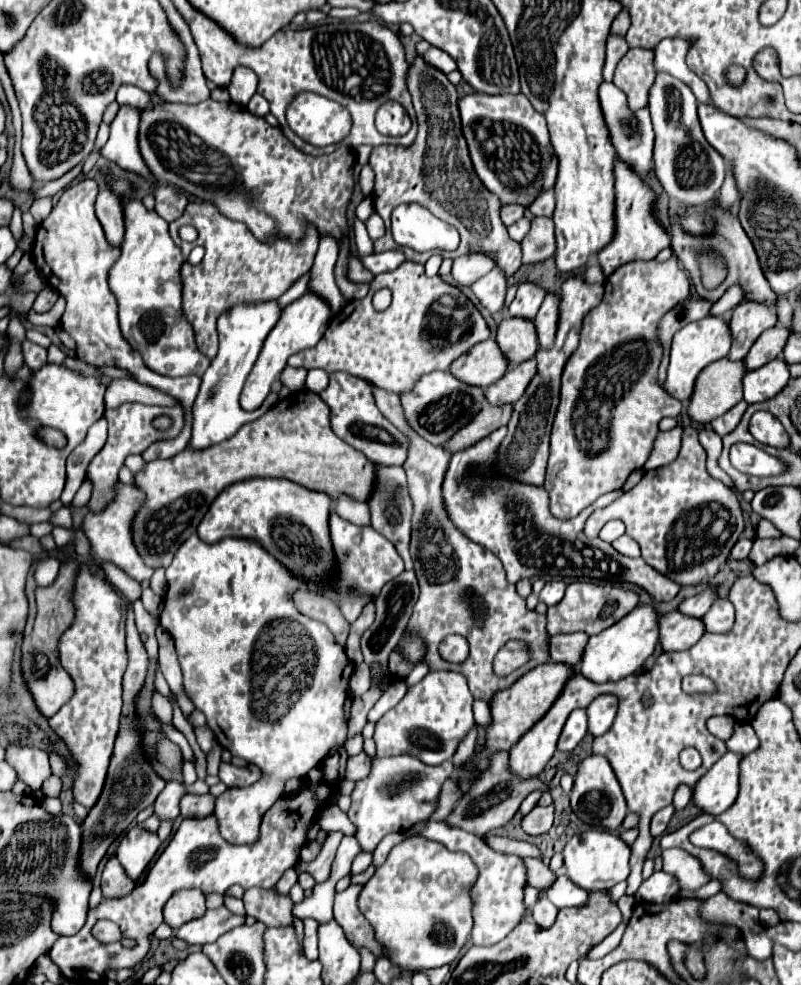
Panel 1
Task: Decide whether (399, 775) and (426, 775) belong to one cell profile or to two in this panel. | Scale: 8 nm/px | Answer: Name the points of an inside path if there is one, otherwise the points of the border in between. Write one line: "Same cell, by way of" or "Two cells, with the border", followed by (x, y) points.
Same cell, by way of (412, 776)

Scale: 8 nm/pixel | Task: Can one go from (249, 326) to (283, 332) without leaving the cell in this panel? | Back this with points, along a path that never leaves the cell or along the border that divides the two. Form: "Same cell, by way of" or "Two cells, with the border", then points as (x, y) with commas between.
Two cells, with the border (241, 406), (239, 397), (242, 388), (245, 386), (246, 378), (257, 362), (268, 334), (278, 323), (283, 309)

